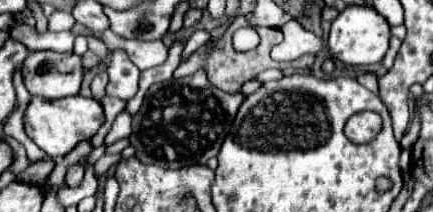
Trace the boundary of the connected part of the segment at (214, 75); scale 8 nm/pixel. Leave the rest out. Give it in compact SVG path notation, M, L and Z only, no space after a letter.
M237 16L237 18L233 20L233 24L227 28L227 32L225 32L215 44L203 46L203 48L199 48L197 52L193 52L187 60L183 60L183 62L179 64L179 68L173 72L173 78L191 76L191 74L195 74L195 66L197 66L197 68L201 68L201 70L207 72L207 80L209 80L215 88L225 90L225 92L237 92L237 90L241 90L241 86L243 86L247 80L255 78L259 72L263 72L263 70L267 70L267 68L283 68L283 70L285 70L285 68L291 66L291 68L303 70L303 68L309 68L309 66L313 64L313 60L315 60L313 54L305 54L305 56L301 56L301 58L297 58L297 60L293 60L293 62L289 62L287 66L275 62L275 60L269 56L271 48L283 40L283 32L281 32L279 28L257 26L257 32L259 32L259 36L261 36L259 46L253 48L253 50L249 50L249 52L237 52L237 50L233 48L233 44L231 44L231 36L233 36L235 30L239 30L239 28L243 28L243 26L249 26L247 16Z

